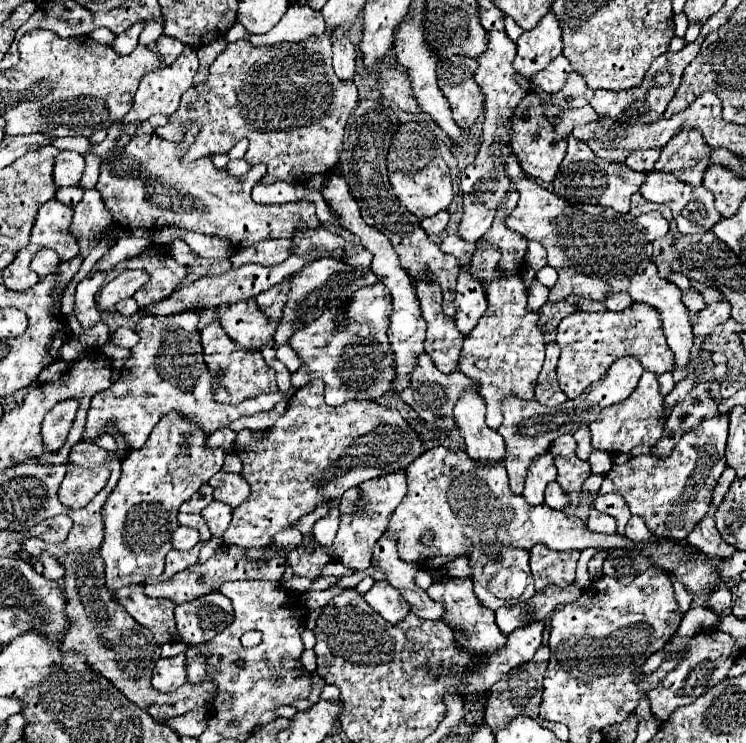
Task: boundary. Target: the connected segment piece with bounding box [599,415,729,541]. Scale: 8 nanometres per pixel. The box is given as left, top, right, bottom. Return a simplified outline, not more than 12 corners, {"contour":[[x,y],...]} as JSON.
{"contour":[[729,419],[703,421],[667,459],[613,465],[619,493],[659,539],[683,541],[725,469]]}

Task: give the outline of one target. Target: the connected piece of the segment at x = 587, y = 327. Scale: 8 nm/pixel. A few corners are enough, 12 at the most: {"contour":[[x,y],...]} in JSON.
{"contour":[[571,313],[557,379],[569,399],[623,355],[673,371],[659,313]]}

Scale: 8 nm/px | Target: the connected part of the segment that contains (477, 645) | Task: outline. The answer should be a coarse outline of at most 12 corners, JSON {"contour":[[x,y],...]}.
{"contour":[[443,577],[427,589],[447,607],[455,641],[473,653],[505,645],[495,613],[471,579]]}

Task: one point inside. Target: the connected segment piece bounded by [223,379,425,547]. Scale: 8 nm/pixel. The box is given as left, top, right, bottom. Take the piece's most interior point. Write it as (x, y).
(314, 452)

